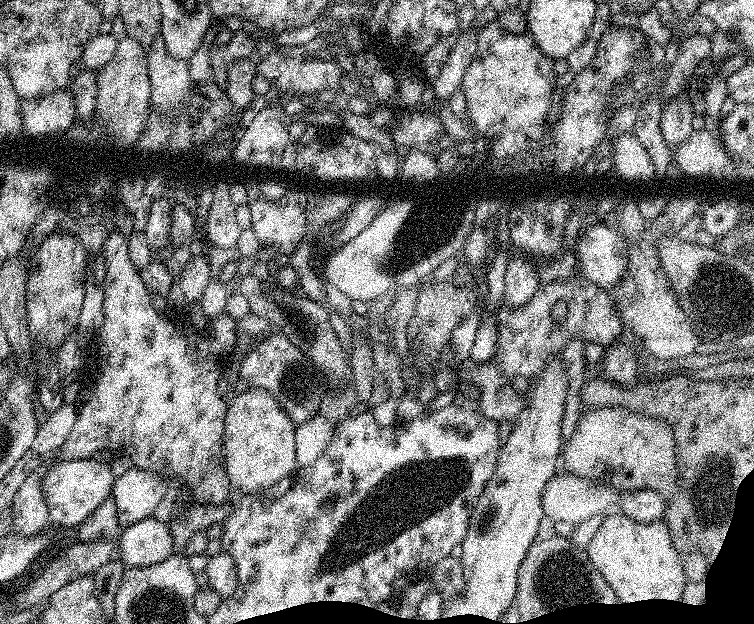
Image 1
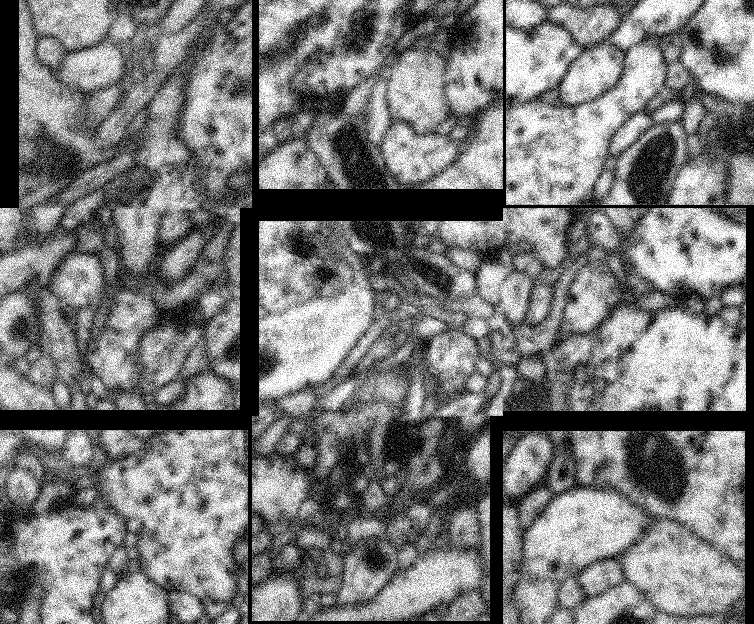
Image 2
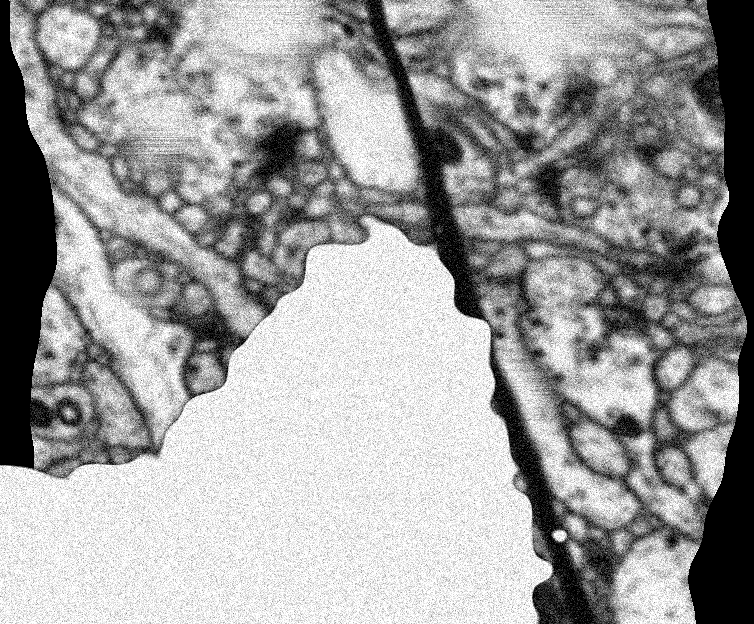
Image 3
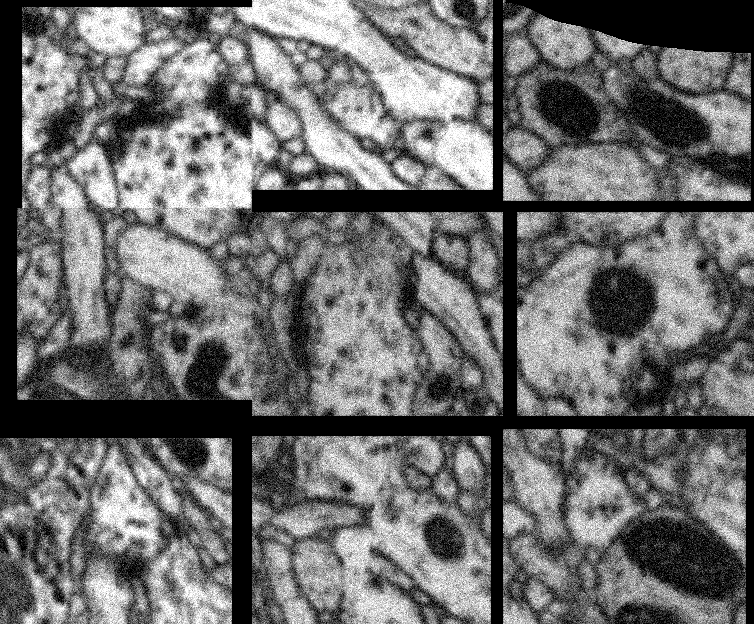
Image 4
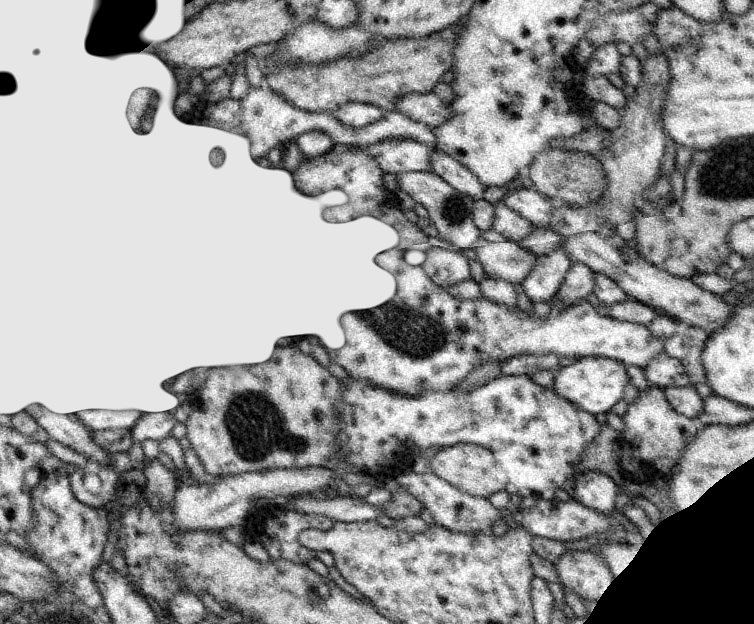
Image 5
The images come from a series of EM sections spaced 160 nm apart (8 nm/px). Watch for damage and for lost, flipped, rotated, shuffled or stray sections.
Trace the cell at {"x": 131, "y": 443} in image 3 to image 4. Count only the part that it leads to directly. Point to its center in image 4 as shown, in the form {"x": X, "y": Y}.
{"x": 461, "y": 51}

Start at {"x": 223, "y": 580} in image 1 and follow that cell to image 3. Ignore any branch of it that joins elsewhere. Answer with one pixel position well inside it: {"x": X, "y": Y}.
{"x": 712, "y": 299}

